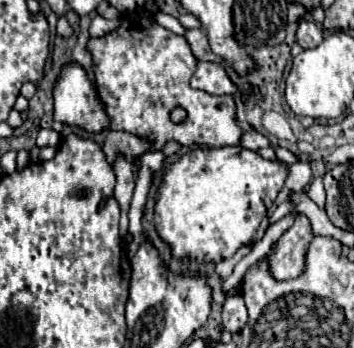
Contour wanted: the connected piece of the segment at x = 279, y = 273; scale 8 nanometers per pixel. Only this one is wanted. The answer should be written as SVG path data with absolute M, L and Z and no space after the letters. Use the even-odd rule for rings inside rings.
M297 214L293 226L285 230L283 236L275 242L273 254L267 260L271 276L277 280L291 280L303 274L307 246L311 244L311 238L313 232L309 218L305 214Z

